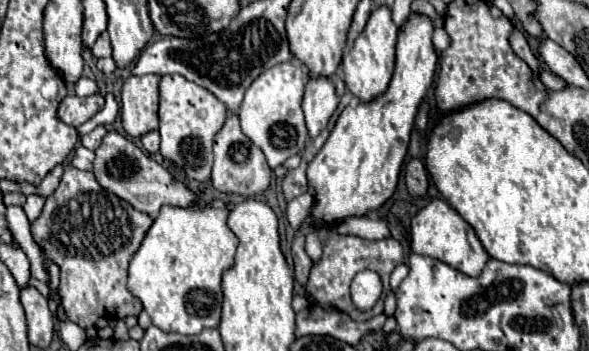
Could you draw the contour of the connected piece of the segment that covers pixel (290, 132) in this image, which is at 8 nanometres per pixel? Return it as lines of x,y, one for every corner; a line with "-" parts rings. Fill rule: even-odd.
284,62
262,72
244,94
238,118
242,122
242,132
264,152
268,166
276,168
284,164
286,158
298,154
298,150
308,140
308,130
304,124
304,112
300,108
308,74
304,66
296,62

